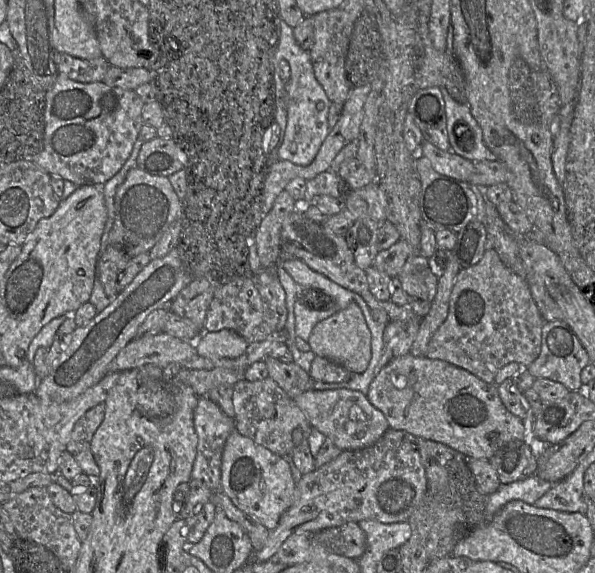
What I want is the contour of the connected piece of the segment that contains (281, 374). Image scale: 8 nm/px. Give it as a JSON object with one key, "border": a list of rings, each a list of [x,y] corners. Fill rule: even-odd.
{"border":[[[270,355],[264,360],[271,377],[292,399],[298,395],[315,390],[315,380],[296,363],[283,363]]]}

